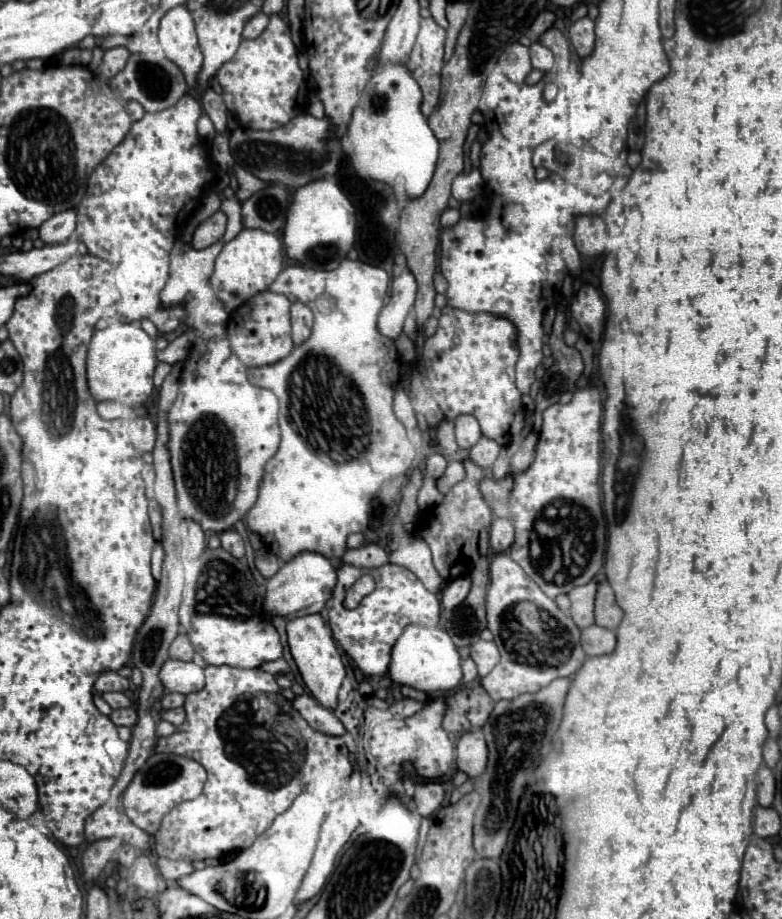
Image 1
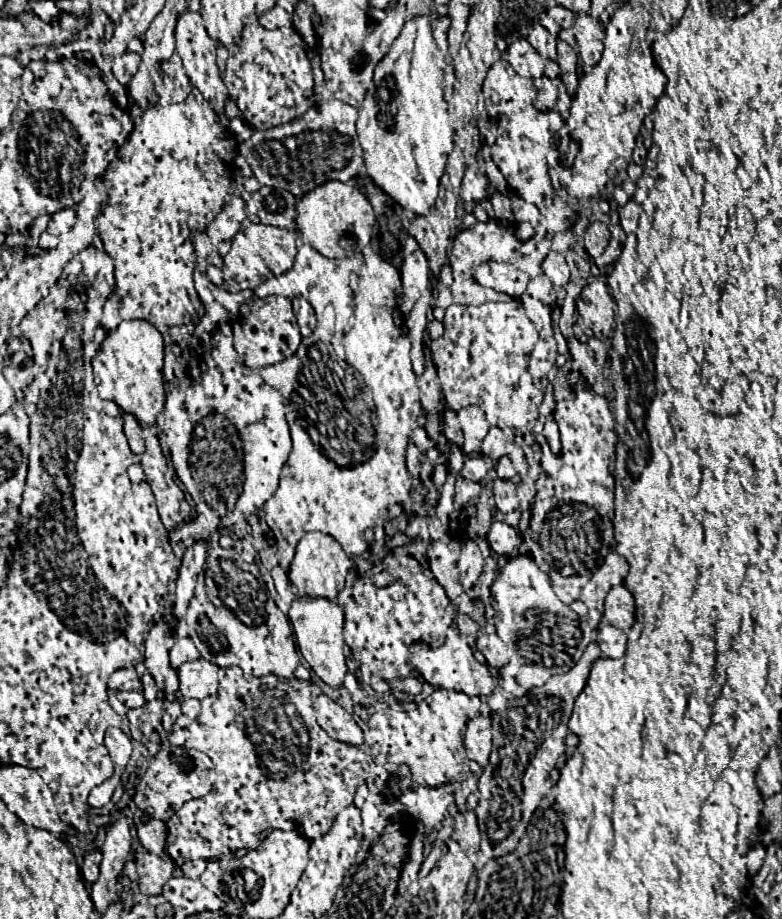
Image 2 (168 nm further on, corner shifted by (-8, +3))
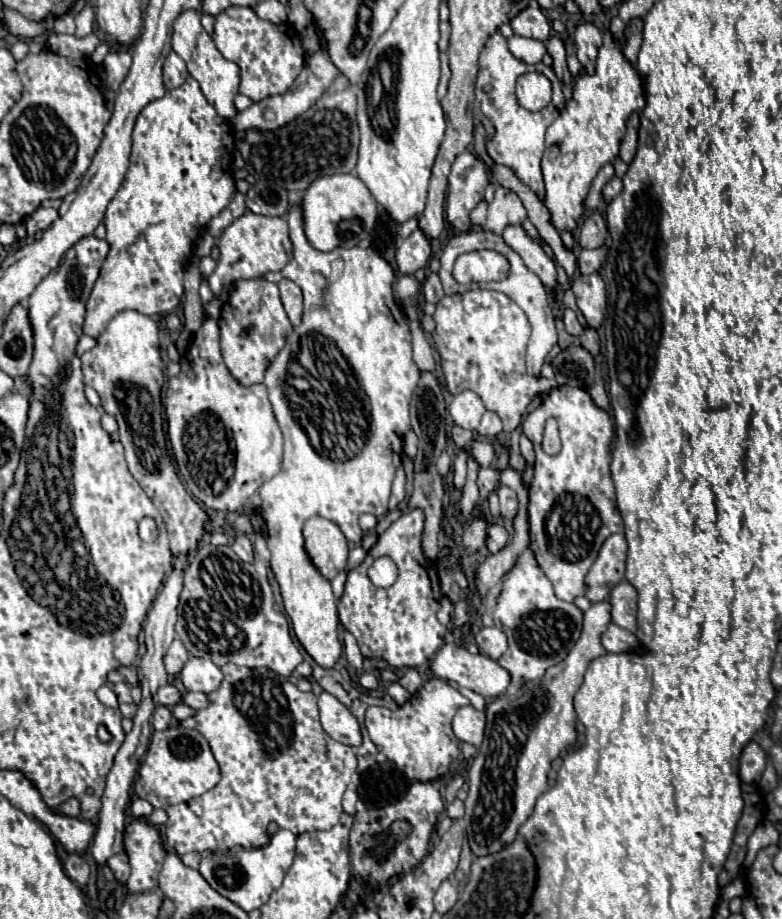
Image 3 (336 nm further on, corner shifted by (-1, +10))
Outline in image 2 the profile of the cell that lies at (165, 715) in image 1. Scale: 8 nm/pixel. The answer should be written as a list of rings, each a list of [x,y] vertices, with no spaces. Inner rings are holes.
[[[185,699],[185,703],[181,705],[183,713],[189,717],[189,719],[195,719],[201,711],[201,701],[199,699]]]

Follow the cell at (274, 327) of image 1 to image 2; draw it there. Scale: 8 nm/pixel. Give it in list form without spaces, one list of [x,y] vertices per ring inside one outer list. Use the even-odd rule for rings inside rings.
[[[281,295],[271,297],[251,297],[241,303],[239,311],[231,317],[233,329],[233,347],[241,361],[251,369],[263,369],[267,365],[279,363],[281,359],[295,353],[301,343],[301,333],[295,323],[295,315],[291,309],[291,299]]]

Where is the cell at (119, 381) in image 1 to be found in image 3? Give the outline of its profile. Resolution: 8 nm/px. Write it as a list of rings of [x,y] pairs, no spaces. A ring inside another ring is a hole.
[[[124,310],[110,320],[110,324],[98,336],[96,342],[96,348],[80,356],[84,382],[98,392],[102,408],[118,420],[118,432],[120,442],[126,450],[128,470],[138,480],[148,498],[154,502],[154,506],[160,510],[170,538],[170,550],[174,552],[174,556],[186,558],[202,538],[204,522],[208,516],[178,480],[176,470],[166,452],[160,402],[160,390],[164,384],[164,364],[160,358],[158,324],[150,316],[144,316],[136,310]]]

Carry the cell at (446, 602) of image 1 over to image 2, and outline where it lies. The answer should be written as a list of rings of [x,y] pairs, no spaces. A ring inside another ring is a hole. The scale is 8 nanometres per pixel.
[[[471,541],[463,543],[461,555],[459,555],[459,571],[461,571],[461,581],[467,591],[479,583],[479,577],[483,573],[483,559]]]

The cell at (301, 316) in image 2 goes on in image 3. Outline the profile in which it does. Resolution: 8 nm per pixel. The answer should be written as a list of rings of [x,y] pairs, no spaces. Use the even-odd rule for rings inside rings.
[[[280,280],[280,298],[284,304],[284,310],[292,322],[292,326],[298,326],[302,320],[302,290],[292,280]]]

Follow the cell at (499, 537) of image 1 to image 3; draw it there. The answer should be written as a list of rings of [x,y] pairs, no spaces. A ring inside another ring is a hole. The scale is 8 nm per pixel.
[[[490,524],[488,526],[488,536],[486,536],[486,546],[488,550],[494,554],[498,550],[502,550],[508,544],[508,530],[502,524]]]

